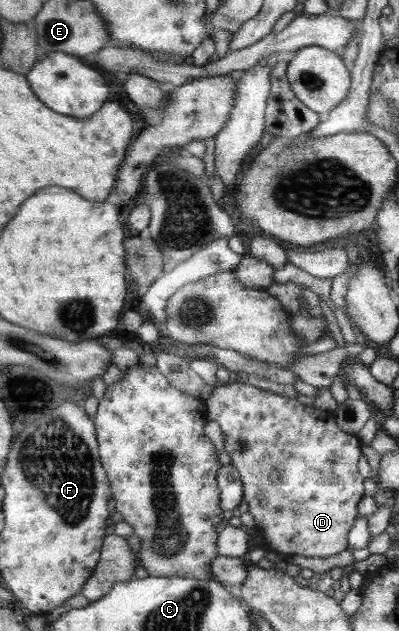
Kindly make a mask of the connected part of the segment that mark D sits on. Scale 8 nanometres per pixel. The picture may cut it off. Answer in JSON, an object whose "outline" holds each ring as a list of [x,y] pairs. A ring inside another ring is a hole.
{"outline":[[[231,380],[224,386],[217,386],[204,402],[207,408],[207,419],[217,421],[222,429],[224,449],[227,451],[229,457],[231,457],[232,466],[239,472],[240,480],[243,484],[244,499],[247,502],[249,513],[251,513],[255,520],[254,528],[269,543],[269,550],[288,559],[296,555],[311,558],[327,558],[347,550],[348,533],[351,527],[353,527],[354,521],[359,516],[358,503],[364,496],[364,478],[359,474],[359,470],[357,470],[357,461],[359,461],[359,456],[362,454],[362,444],[356,434],[347,433],[339,429],[335,421],[334,410],[323,411],[322,409],[317,409],[314,405],[303,404],[297,398],[285,397],[284,395],[259,389],[253,385],[244,384],[236,380]]]}

